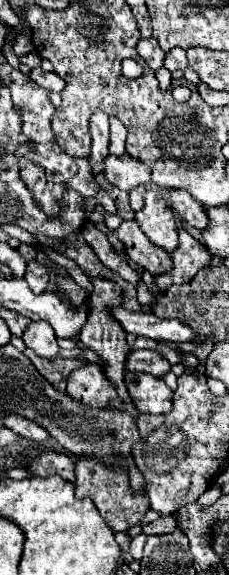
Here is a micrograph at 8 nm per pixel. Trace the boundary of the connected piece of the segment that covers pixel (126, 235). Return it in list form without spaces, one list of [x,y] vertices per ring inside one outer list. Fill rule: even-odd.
[[[123,220],[123,224],[113,232],[127,248],[129,260],[143,266],[153,276],[167,274],[173,268],[171,254],[167,254],[163,248],[151,244],[151,240],[145,238],[141,228],[135,220]]]

